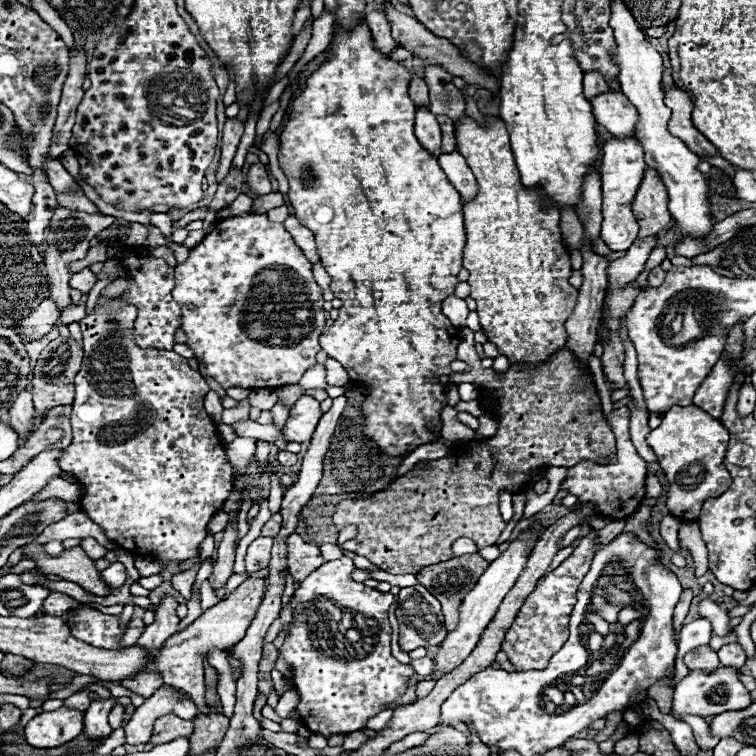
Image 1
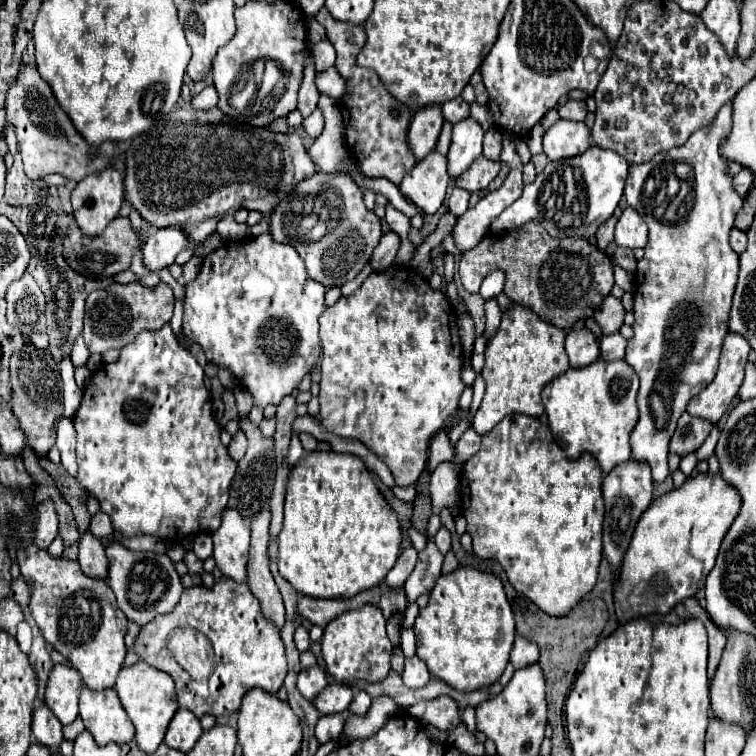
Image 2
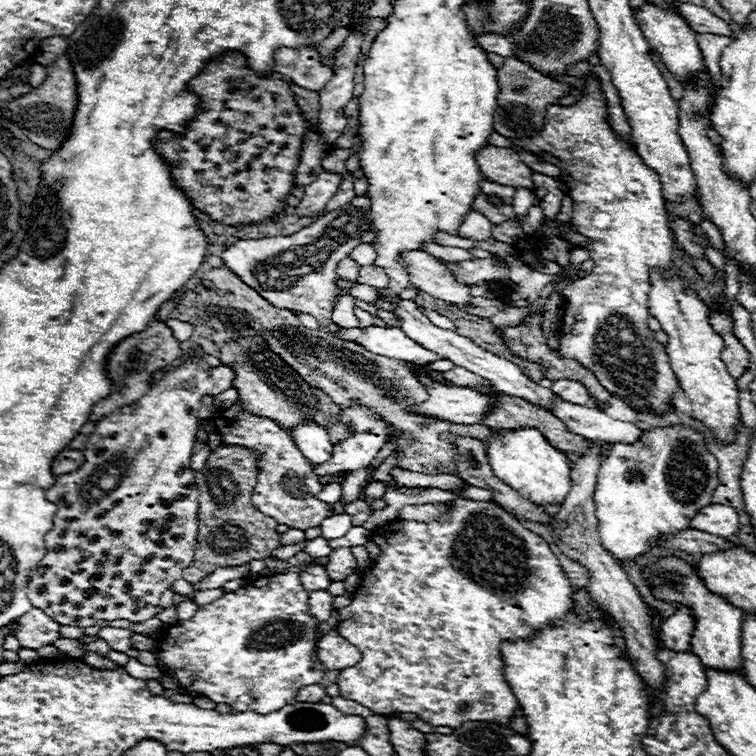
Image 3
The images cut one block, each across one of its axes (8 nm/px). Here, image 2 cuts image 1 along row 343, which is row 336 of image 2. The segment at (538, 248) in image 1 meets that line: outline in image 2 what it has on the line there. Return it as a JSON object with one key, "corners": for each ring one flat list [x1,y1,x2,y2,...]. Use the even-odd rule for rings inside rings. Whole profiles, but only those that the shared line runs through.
{"corners":[[516,306,510,312,502,314,500,328,488,340,484,354,486,362,482,368,482,376,486,382,486,394,472,420,472,428,478,434,490,432,490,428,494,428,506,414,520,412,540,416,544,412,544,404,540,398,542,388,570,368,564,350,564,338,566,332,562,332,562,328,546,324,526,306]]}

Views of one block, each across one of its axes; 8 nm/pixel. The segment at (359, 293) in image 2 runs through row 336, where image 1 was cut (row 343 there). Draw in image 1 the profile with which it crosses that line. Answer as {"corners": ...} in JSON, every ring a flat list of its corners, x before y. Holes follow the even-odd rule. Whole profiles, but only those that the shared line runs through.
{"corners":[[362,22,358,28,354,28,350,32,336,30,334,40,328,48,328,56,330,56,328,62,324,62,308,78,306,90,292,102,292,110,288,114,284,132,280,134,282,146,280,146,280,152,278,152,278,160,280,160,280,168,284,170,284,174,290,182,288,200,294,208,294,216,306,228,310,228,314,232,320,262,324,264,326,272,332,278,330,290,334,292,336,298,346,300,340,308,340,316,334,320,334,326,328,328,328,332,324,332,320,336,320,346,330,358,338,360,346,368,352,382,368,384,370,390,376,392,376,394,364,396,364,402,362,402,362,414,364,414,362,434,366,438,370,438,380,448,382,454,386,454,386,456,406,456,422,444,436,442,440,438,440,430,442,430,440,412,446,406,446,400,448,400,446,392,452,384,450,382,452,370,450,370,448,364,456,360,456,348,460,344,460,330,454,328,450,324,450,320,446,320,446,316,442,316,442,300,446,300,450,294,454,294,454,288,458,284,458,272,462,270,462,250,464,250,464,242,466,242,464,218,462,218,462,200,460,200,458,192,450,186,450,182,446,180,446,174,440,170,436,156,430,156,430,152,414,136,416,106,408,96,408,84,410,84,412,74,400,62,394,62,386,54,380,54,378,50,372,48,372,36,370,36,368,26]]}

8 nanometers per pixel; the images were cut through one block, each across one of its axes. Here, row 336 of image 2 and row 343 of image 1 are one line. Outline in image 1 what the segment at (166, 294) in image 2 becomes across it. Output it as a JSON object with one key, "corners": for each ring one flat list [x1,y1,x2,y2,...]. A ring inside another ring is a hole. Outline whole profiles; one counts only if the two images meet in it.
{"corners":[[100,298,94,312,88,314,80,322,82,334,84,334,84,362,82,362,82,370,76,374,76,380,74,380,76,396,74,396,72,412,70,412,74,438,72,438,72,444,68,448,64,448,64,452,58,456,58,466,64,472,78,478,78,482,82,484,84,494,86,494,80,500,82,510,92,518,92,522,96,522,104,528,106,536,112,542,116,542,118,546,122,546,126,550,136,550,138,556,154,556,160,562,166,562,166,560,182,562,192,556,198,556,198,544,206,538,206,524,210,522,210,518,216,512,220,512,222,504,226,502,228,494,232,492,232,466,226,460,224,444,218,438,216,426,204,410,204,396,210,390,206,380,200,376,200,372,196,372,188,366,186,358,182,358,176,352,158,352,156,348,146,348,146,350,138,348,130,336,134,318,136,318,136,308,132,304,126,304,122,298,112,298,112,300]]}

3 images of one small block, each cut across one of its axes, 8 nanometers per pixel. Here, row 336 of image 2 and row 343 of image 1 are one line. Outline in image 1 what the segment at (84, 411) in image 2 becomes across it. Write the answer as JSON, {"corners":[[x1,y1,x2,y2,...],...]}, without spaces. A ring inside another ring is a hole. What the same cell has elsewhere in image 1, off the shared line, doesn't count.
{"corners":[[138,248,122,250,118,254,122,266,128,270,128,276,132,278,130,286,124,290,122,298,128,304,134,304,138,308,138,318,134,322,134,342,140,348,158,348,158,350,172,350,174,348,174,334,182,326,182,306,172,298,172,290,176,288,174,280,174,268,168,266,162,258,150,256,150,252,134,252]]}

